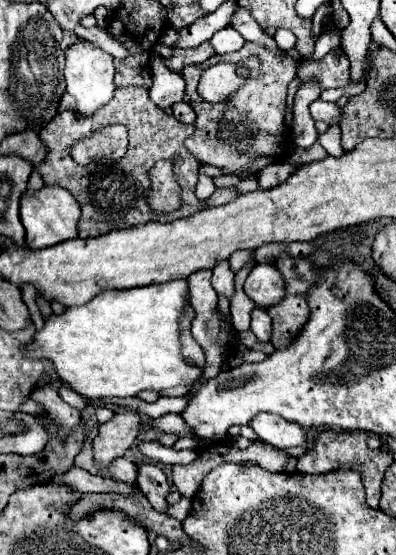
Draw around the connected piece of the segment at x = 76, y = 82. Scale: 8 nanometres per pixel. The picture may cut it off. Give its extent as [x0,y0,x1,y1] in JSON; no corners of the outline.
[64,40,114,116]

